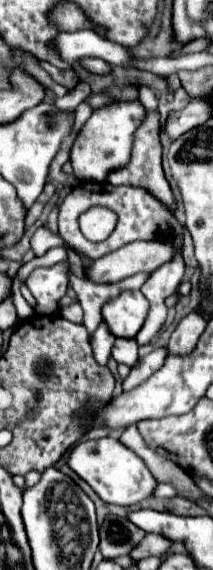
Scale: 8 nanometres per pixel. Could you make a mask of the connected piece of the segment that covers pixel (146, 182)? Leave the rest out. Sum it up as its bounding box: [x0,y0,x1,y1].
[109,112,175,208]

